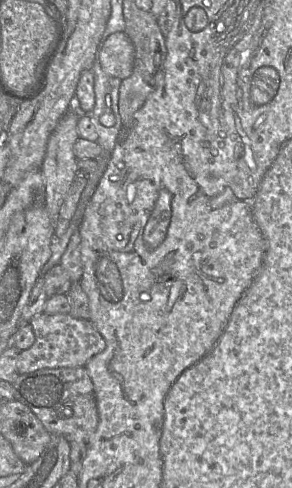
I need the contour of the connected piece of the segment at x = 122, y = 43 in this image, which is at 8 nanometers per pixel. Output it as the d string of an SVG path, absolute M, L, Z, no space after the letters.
M125 32L111 34L99 49L103 71L121 80L132 74L134 59L135 48Z

